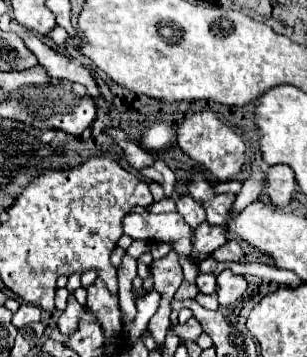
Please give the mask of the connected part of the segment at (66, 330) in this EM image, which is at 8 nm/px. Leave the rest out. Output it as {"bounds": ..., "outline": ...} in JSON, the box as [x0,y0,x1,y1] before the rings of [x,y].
{"bounds":[57,296,83,334],"outline":[[[69,296],[69,300],[67,300],[67,308],[65,308],[65,312],[61,314],[61,318],[59,318],[59,322],[57,322],[57,328],[61,330],[61,334],[71,334],[71,332],[75,332],[77,330],[77,322],[79,322],[79,316],[83,314],[83,306],[75,300],[75,296]]]}

